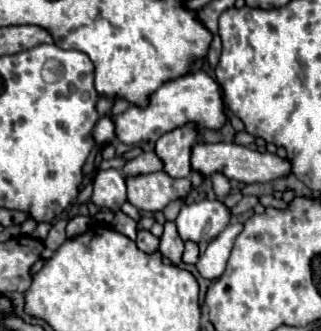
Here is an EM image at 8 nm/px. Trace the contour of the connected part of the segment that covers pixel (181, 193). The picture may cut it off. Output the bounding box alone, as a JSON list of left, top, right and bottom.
[127,171,189,213]

